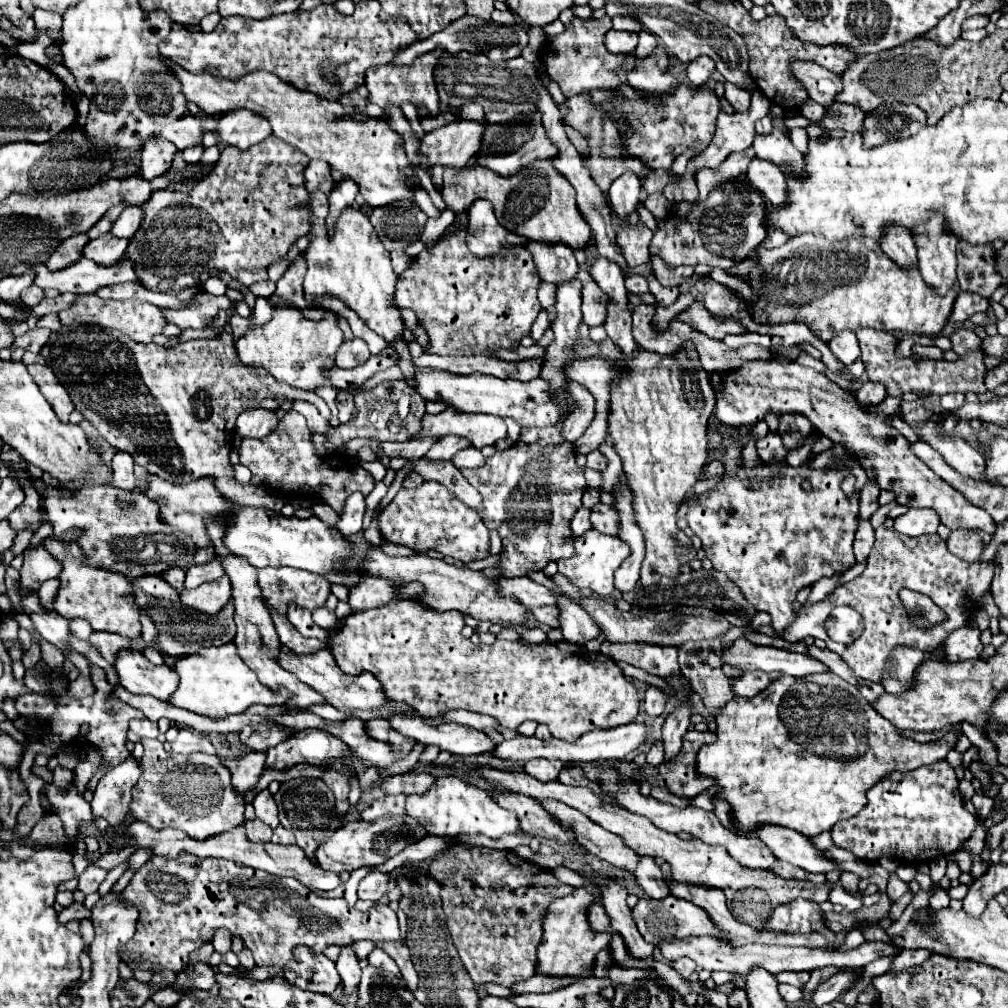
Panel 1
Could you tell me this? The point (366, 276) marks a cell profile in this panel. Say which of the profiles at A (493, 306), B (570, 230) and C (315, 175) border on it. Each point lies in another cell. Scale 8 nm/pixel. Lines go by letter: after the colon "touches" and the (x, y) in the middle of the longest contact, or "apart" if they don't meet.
A: touches (395, 290)
B: apart
C: touches (319, 191)

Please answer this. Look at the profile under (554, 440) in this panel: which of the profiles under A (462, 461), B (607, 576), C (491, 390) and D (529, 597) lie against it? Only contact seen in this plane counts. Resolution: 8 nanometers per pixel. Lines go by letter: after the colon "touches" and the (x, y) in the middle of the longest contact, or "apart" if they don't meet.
A: touches (474, 467)
B: touches (572, 555)
C: touches (543, 426)
D: touches (514, 576)

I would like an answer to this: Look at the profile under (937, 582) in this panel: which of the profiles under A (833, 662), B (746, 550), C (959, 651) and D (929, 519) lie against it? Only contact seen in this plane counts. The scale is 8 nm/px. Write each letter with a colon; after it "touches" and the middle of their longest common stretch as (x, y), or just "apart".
A: touches (842, 660)
B: touches (790, 622)
C: touches (958, 628)
D: touches (912, 536)

